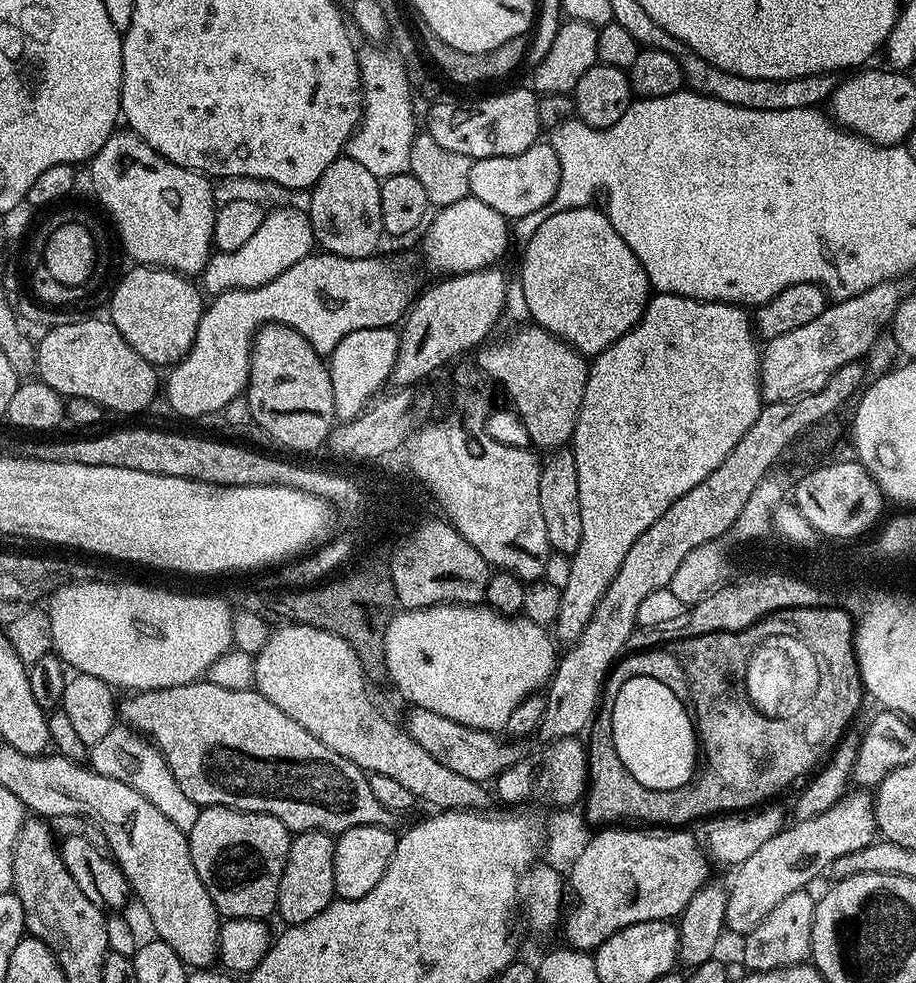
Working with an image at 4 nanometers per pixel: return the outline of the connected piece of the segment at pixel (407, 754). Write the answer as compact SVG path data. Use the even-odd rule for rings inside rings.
M285 623L269 635L266 646L255 653L254 659L254 688L261 696L274 702L282 714L294 718L302 730L314 734L322 746L334 750L334 754L342 754L350 762L364 769L368 774L386 774L395 778L401 786L406 786L410 794L416 796L417 801L425 800L433 804L436 810L488 810L494 804L494 796L488 792L479 780L462 778L462 774L454 774L447 766L442 766L438 758L426 754L426 750L403 727L391 724L382 713L376 709L374 701L368 697L369 681L364 674L364 667L360 664L358 654L338 634L330 630L322 630L305 624Z

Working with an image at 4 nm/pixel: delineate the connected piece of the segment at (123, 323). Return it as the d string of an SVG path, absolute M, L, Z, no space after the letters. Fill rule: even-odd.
M132 266L117 282L112 292L112 324L151 364L171 366L190 350L206 307L201 289L192 283L179 272L155 266Z

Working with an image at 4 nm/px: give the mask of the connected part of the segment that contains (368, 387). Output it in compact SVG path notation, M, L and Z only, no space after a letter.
M391 327L354 330L346 334L346 338L338 342L338 346L334 346L332 355L327 357L326 363L334 390L337 421L355 419L365 408L369 407L370 401L377 395L375 392L383 384L387 385L391 381L392 371L398 358L399 345L400 333L395 327Z

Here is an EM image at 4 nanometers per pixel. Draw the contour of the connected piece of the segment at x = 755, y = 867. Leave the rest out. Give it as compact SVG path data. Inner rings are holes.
M852 790L841 797L840 801L830 810L826 810L817 816L811 816L805 820L796 820L783 831L774 834L770 842L762 842L762 847L754 850L746 862L735 865L732 881L727 881L728 897L726 898L726 918L724 919L725 929L729 933L737 932L740 938L748 935L786 898L795 892L803 892L809 887L808 883L819 874L820 871L831 869L832 863L846 854L854 854L866 846L870 846L877 839L878 829L876 826L876 801L873 793L868 790Z

